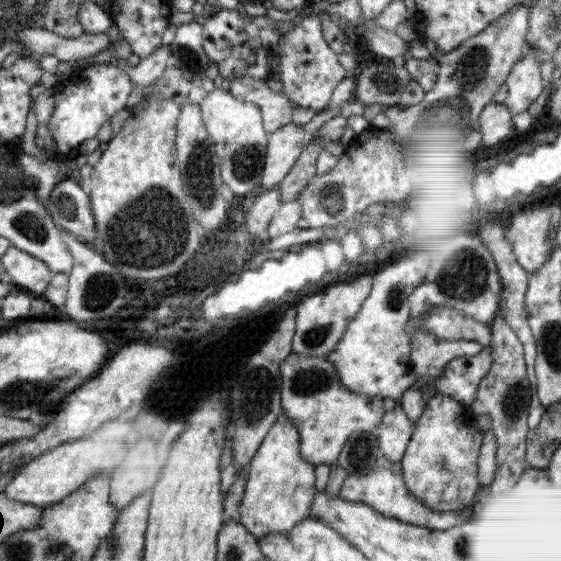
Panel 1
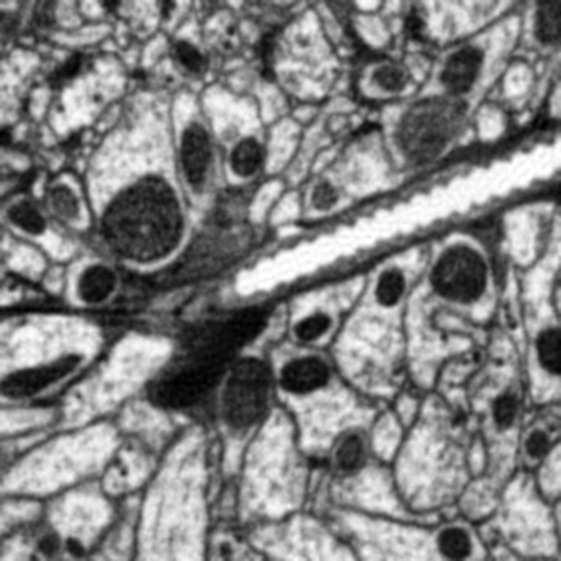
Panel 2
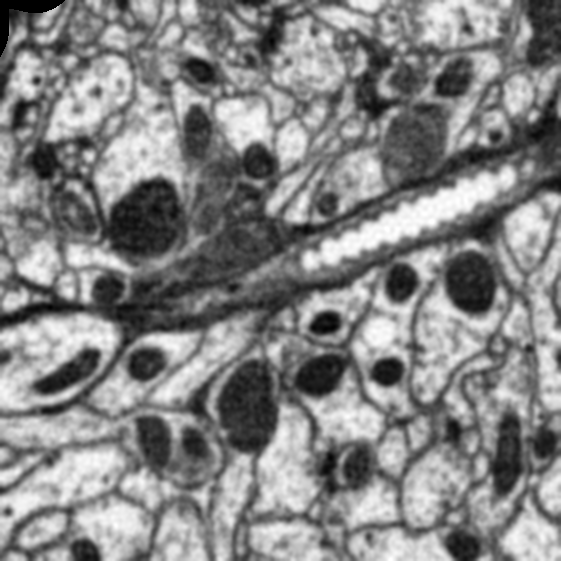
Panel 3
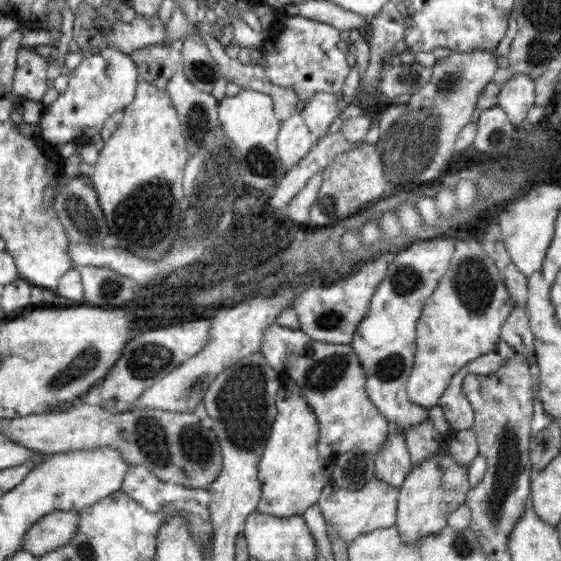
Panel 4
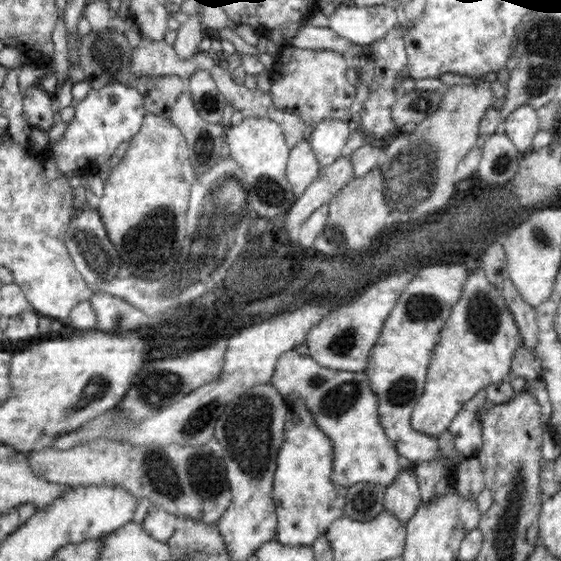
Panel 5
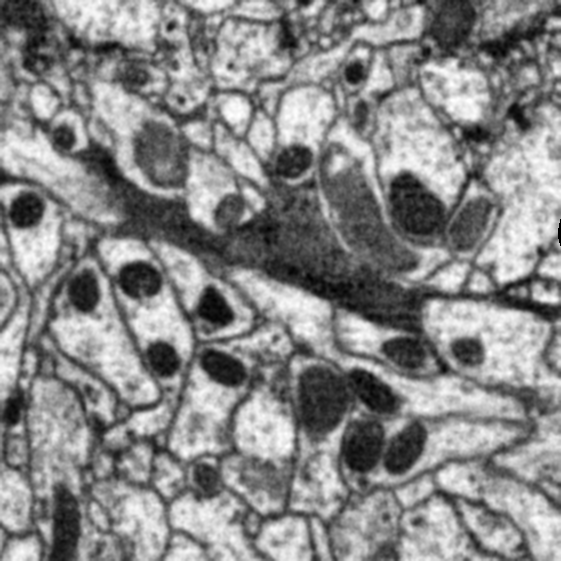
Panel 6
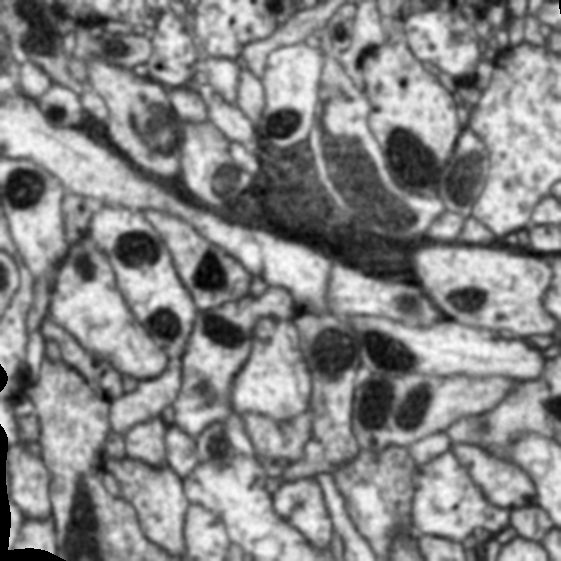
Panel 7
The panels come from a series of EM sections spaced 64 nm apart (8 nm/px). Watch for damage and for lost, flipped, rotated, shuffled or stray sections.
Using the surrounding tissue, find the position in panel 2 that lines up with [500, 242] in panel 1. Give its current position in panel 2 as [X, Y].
[494, 240]

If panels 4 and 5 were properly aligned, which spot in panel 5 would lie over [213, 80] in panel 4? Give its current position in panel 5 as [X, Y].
[218, 110]

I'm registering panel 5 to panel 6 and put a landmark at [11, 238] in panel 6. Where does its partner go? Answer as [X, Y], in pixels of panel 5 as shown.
[556, 264]

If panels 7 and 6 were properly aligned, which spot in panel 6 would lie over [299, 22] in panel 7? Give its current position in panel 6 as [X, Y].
[311, 61]

